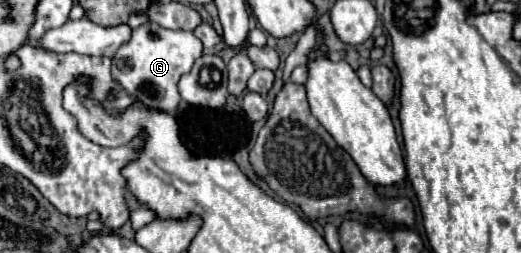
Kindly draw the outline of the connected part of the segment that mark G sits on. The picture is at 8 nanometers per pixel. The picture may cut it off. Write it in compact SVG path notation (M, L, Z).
M144 23L134 29L128 43L124 43L112 59L112 77L122 89L152 109L174 111L180 103L178 81L192 69L192 63L202 55L202 43L192 31L170 31L158 23Z

